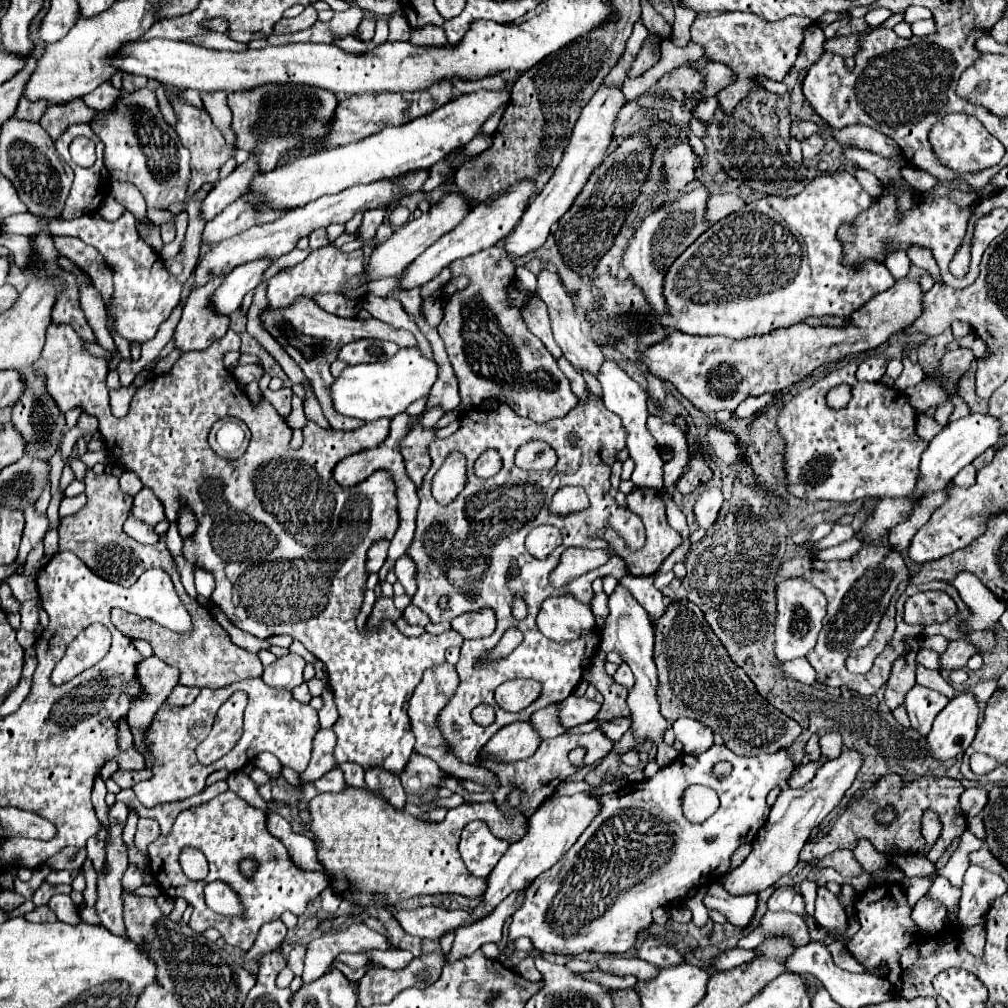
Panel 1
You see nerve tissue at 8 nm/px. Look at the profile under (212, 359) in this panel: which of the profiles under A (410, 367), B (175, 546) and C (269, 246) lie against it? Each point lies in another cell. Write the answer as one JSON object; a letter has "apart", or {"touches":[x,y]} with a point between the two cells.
{"A":{"touches":[377,419]},"B":{"touches":[183,546]},"C":"apart"}

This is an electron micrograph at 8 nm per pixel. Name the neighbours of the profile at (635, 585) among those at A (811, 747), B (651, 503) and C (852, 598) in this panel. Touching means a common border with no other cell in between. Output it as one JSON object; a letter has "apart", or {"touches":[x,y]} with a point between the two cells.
{"A":"apart","B":{"touches":[640,576]},"C":"apart"}

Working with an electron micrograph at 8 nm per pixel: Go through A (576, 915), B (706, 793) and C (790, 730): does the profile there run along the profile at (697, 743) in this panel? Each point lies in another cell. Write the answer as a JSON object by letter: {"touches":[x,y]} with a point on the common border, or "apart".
{"A":{"touches":[698,753]},"B":"apart","C":{"touches":[694,719]}}

